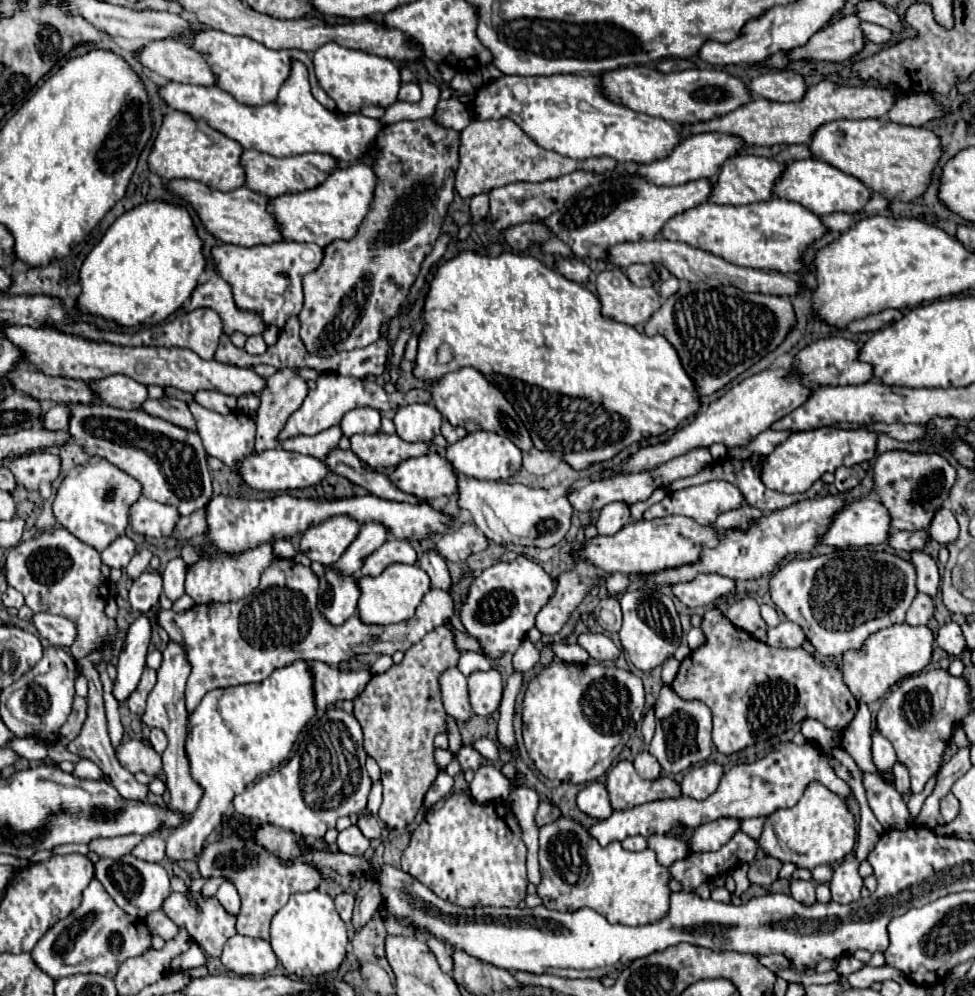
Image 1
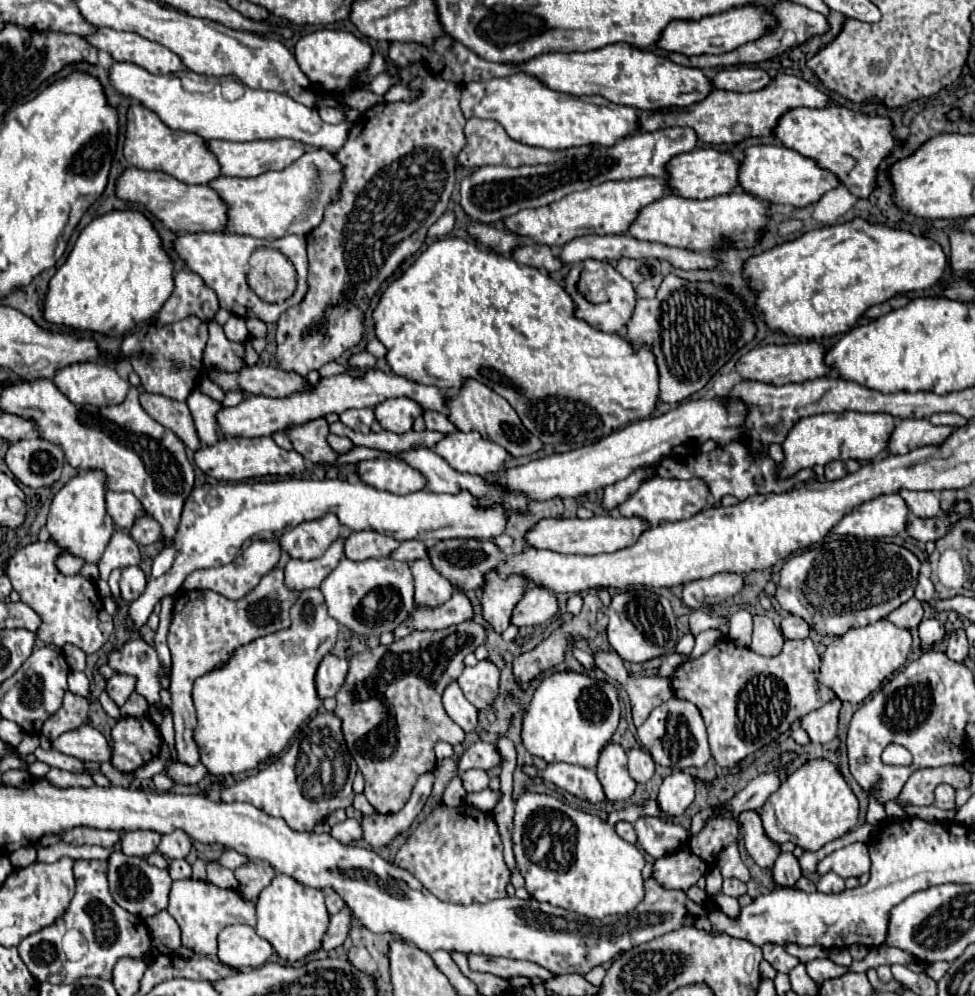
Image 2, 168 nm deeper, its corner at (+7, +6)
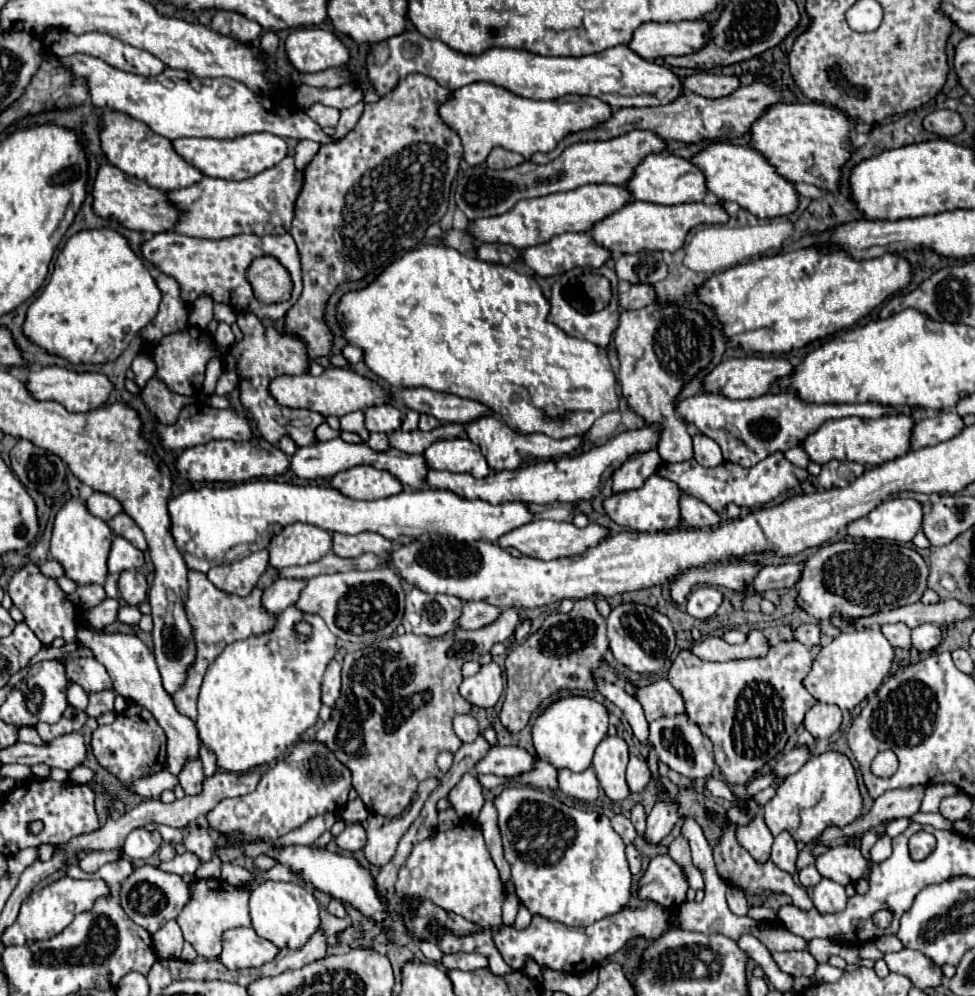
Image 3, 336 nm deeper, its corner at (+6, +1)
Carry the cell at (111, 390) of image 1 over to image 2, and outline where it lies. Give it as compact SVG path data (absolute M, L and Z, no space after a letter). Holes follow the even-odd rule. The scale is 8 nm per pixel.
M99 362L65 366L65 370L57 370L53 382L73 404L113 406L121 404L129 392L129 382L113 366Z

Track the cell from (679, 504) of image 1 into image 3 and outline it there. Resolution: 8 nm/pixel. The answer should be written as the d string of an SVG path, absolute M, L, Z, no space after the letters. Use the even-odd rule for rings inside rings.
M652 475L638 491L628 491L628 493L612 495L604 499L604 511L616 525L626 527L630 531L662 531L662 529L678 527L680 497L682 497L682 491L674 481L662 479L660 475Z

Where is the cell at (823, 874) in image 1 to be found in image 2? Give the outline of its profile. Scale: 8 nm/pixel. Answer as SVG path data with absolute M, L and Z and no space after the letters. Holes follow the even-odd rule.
M853 842L841 850L835 850L829 858L819 862L817 870L819 870L819 874L837 872L841 878L849 878L849 876L859 878L861 874L869 872L869 864L871 864L871 860L869 860L867 844Z

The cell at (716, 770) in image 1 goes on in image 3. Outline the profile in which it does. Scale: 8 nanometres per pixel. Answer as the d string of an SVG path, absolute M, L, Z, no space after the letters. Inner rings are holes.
M660 799L654 809L648 815L648 829L646 835L650 839L650 843L658 845L664 837L670 835L670 831L674 829L674 825L680 821L680 813L678 813L678 801L670 801L670 799Z

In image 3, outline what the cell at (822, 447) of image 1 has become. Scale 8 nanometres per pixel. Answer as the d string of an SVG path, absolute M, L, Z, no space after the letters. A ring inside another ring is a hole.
M888 415L882 419L860 419L860 417L832 419L832 421L826 421L814 433L810 433L802 441L802 449L806 451L810 461L820 463L820 465L832 459L856 461L860 465L882 465L910 451L910 427L912 425L914 425L912 415Z

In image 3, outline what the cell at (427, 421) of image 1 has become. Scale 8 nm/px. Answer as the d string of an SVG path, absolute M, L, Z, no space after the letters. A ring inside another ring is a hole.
M390 403L368 407L364 415L366 415L368 431L378 431L378 433L398 431L404 421L404 411L398 405L390 405Z

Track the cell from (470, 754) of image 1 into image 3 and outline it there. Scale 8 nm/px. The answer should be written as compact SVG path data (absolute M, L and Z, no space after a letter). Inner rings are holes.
M490 747L490 751L476 763L476 775L492 773L500 777L514 777L534 767L534 755L520 747Z

